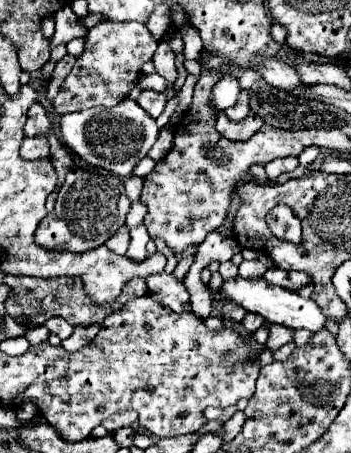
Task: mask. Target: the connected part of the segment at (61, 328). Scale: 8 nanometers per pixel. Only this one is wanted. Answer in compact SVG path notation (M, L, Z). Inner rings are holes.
M49 318L49 320L45 322L45 326L49 328L49 332L57 334L59 338L69 338L71 332L73 332L73 326L71 326L65 318Z

